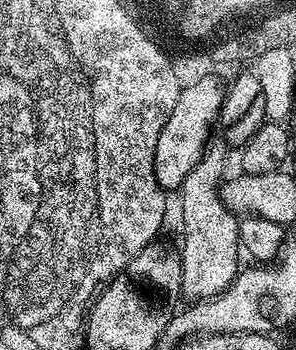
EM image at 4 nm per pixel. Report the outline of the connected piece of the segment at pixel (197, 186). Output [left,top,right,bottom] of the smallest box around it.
[179,141,242,297]

